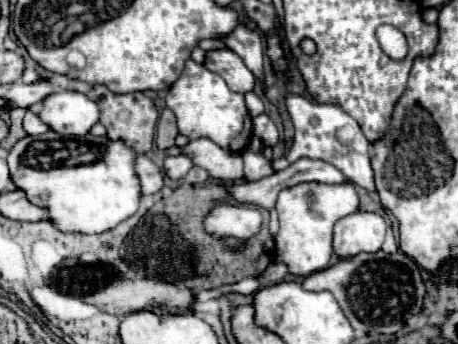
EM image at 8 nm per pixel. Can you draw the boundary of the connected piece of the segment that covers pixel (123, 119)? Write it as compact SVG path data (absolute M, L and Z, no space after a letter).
M104 85L92 87L88 97L100 107L100 113L102 113L100 123L106 127L106 137L110 141L124 141L136 153L146 153L152 149L154 131L158 123L158 111L152 99L148 99L144 93L116 95L116 93L110 93Z

